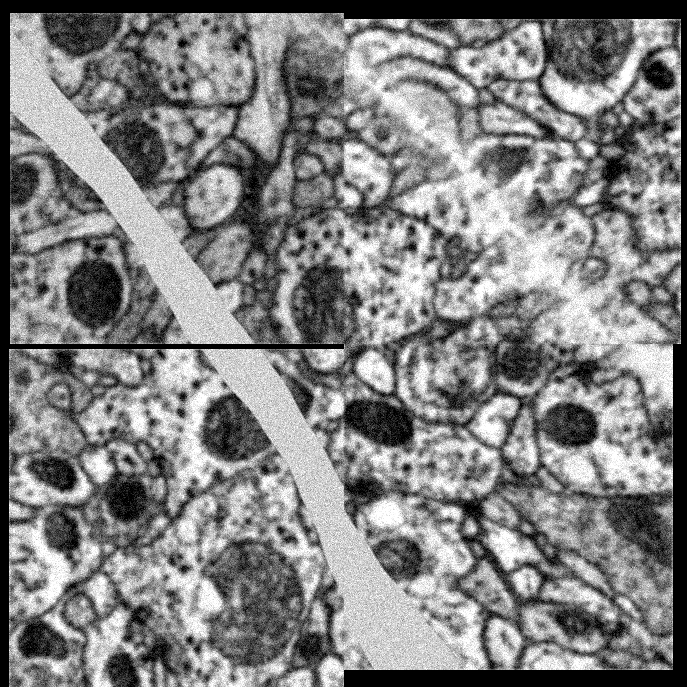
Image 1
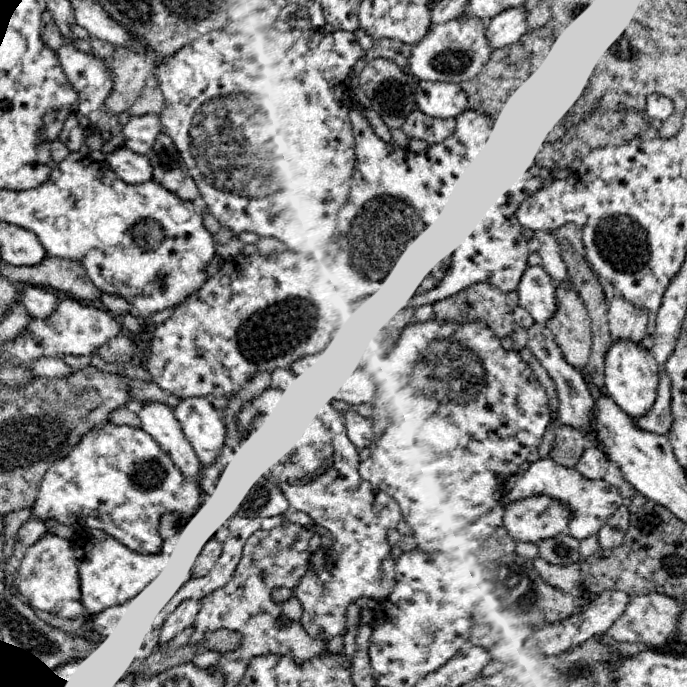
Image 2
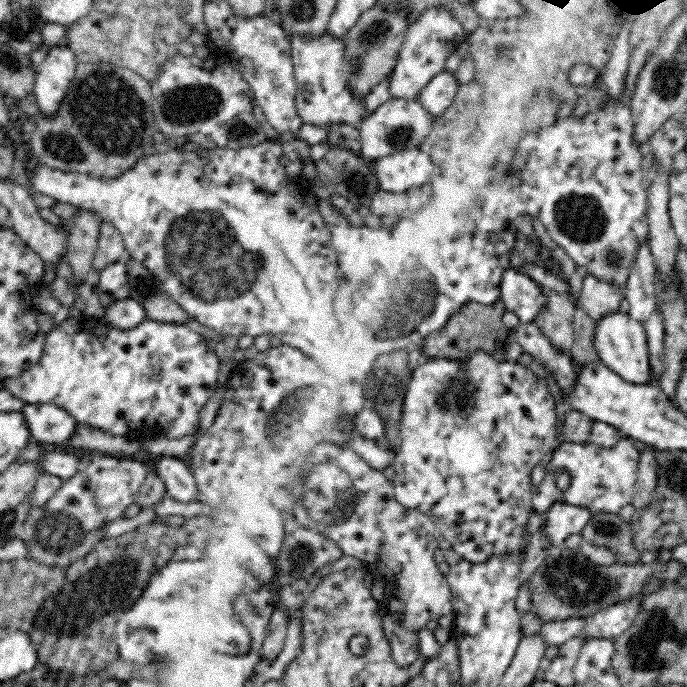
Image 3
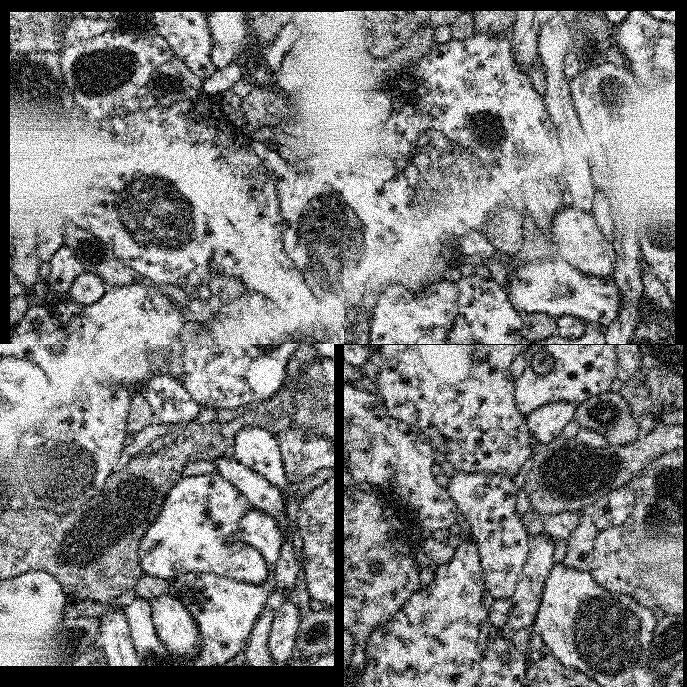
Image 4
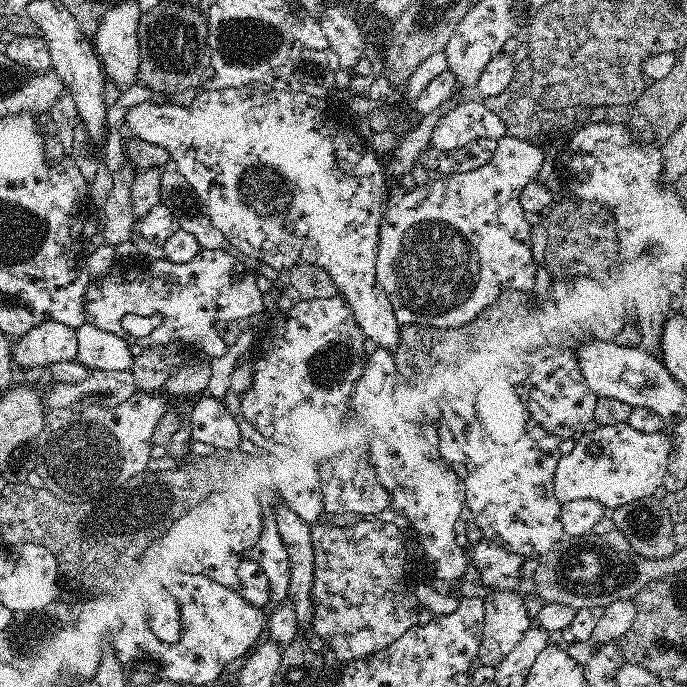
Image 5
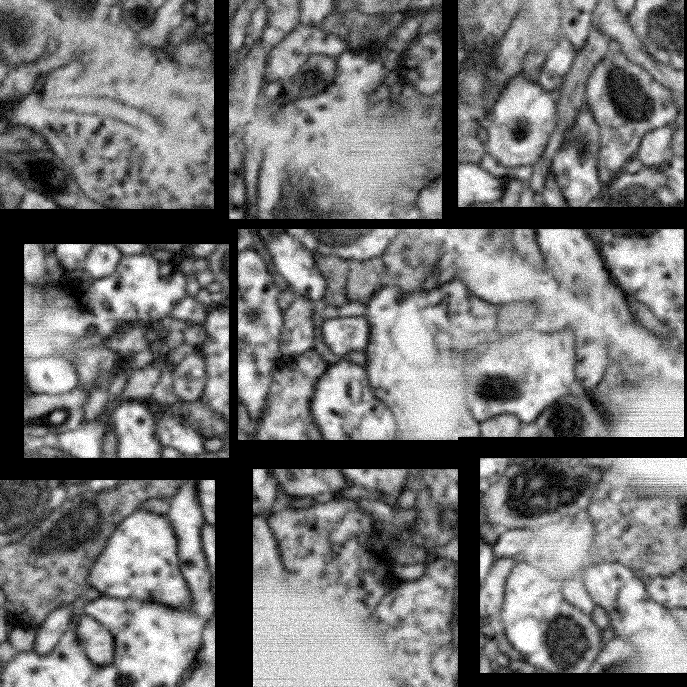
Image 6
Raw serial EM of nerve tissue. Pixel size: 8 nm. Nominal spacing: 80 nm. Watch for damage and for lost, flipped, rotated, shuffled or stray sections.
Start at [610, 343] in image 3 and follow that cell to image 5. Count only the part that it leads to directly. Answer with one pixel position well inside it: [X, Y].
[685, 353]

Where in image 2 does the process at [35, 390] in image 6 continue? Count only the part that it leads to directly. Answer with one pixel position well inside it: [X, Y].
[17, 247]

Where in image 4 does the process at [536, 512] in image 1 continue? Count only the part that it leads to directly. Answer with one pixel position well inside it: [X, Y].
[93, 552]

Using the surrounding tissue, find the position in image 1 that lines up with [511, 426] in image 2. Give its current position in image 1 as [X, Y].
[332, 237]

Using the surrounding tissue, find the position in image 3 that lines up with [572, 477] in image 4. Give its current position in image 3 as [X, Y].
[569, 591]

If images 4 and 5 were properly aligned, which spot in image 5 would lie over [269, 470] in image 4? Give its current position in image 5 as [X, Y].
[301, 501]

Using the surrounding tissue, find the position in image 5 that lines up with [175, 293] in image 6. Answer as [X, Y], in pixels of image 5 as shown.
[249, 294]

